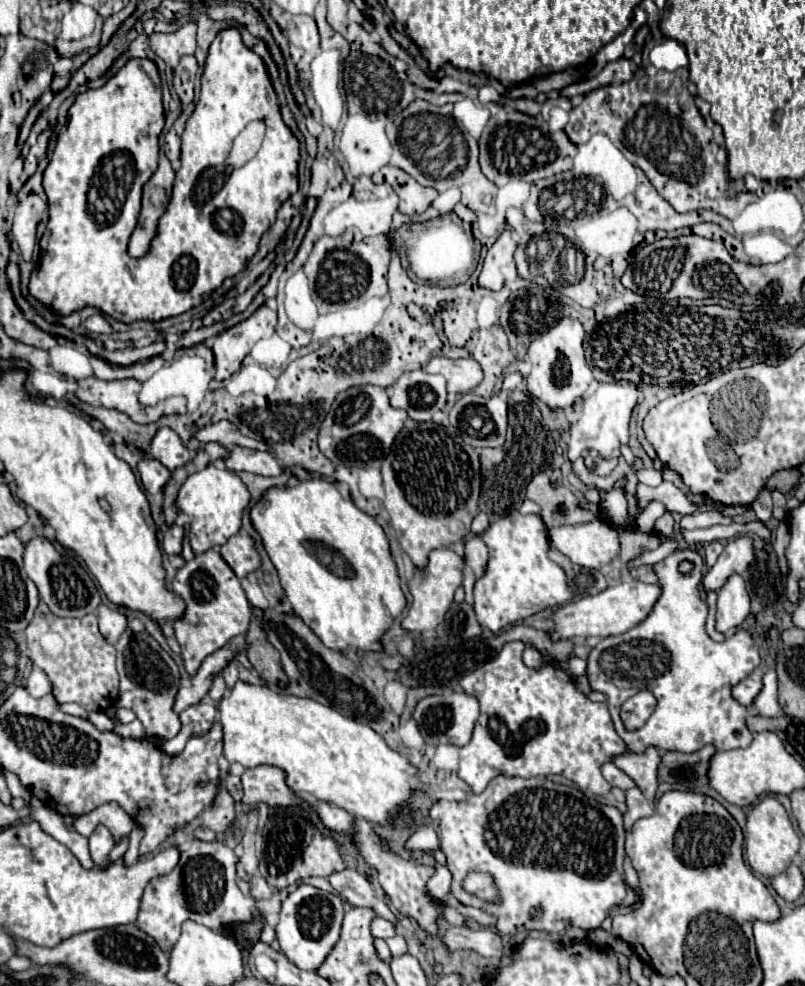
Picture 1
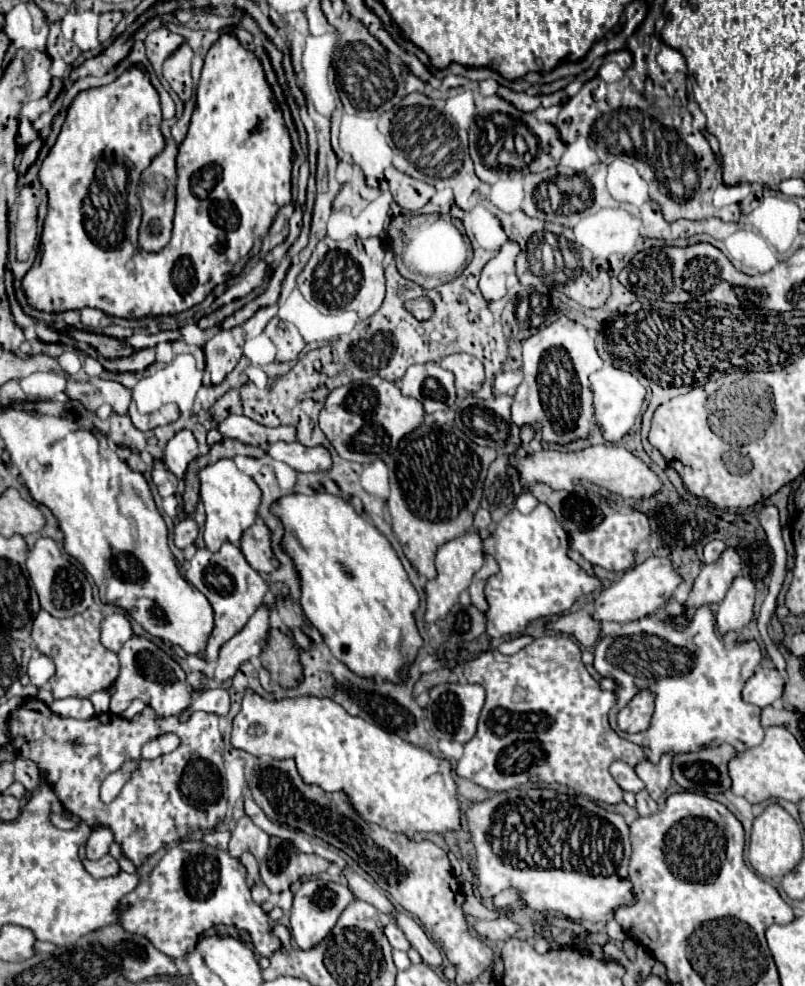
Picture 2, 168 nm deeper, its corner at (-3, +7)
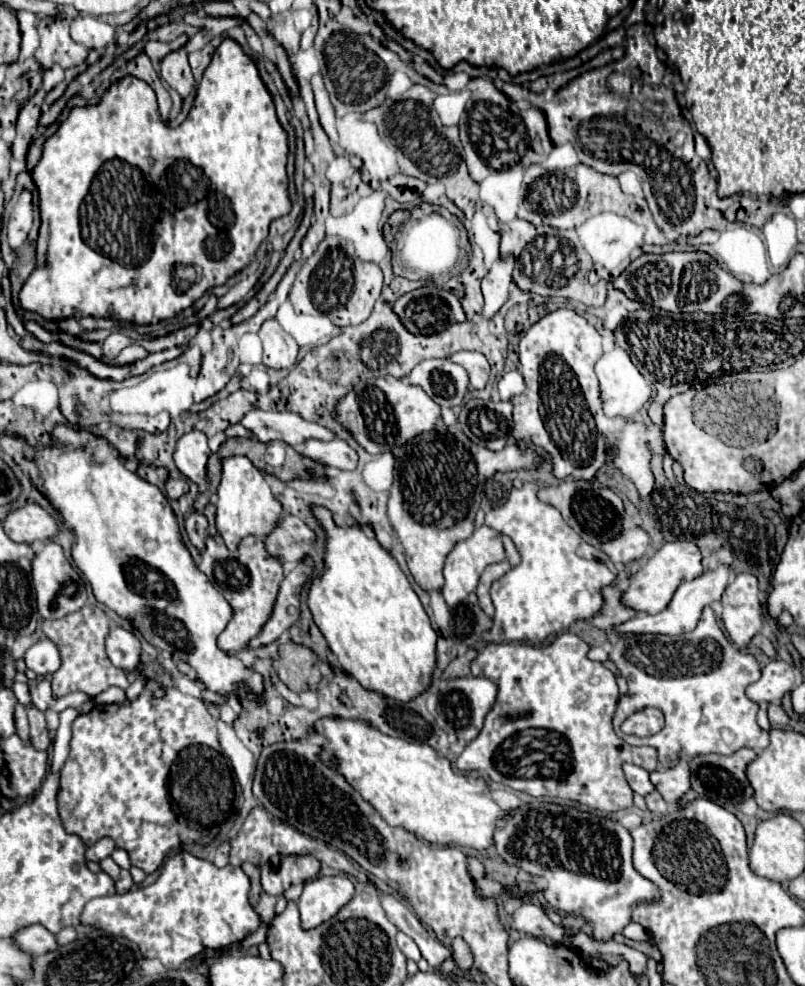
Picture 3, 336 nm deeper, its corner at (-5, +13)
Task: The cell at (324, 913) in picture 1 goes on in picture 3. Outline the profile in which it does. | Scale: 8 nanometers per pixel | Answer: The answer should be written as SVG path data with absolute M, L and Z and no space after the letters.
M345 875L317 877L305 883L299 899L301 927L315 929L329 921L353 897L353 883Z

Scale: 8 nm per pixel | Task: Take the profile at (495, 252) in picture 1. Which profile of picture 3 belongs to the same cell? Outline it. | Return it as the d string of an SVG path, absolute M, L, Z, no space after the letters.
M501 257L493 263L493 267L489 269L489 273L483 277L481 289L483 289L483 297L485 297L485 307L483 307L483 315L485 317L493 317L501 305L507 301L509 295L509 285L511 285L511 271L513 271L513 263L515 257Z

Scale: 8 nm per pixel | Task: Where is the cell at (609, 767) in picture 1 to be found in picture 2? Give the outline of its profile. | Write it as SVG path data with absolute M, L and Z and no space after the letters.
M615 761L611 765L611 775L613 779L619 783L619 787L623 791L631 791L631 793L639 793L641 789L645 789L645 783L637 777L635 769L629 767L627 763L621 763L621 761Z

